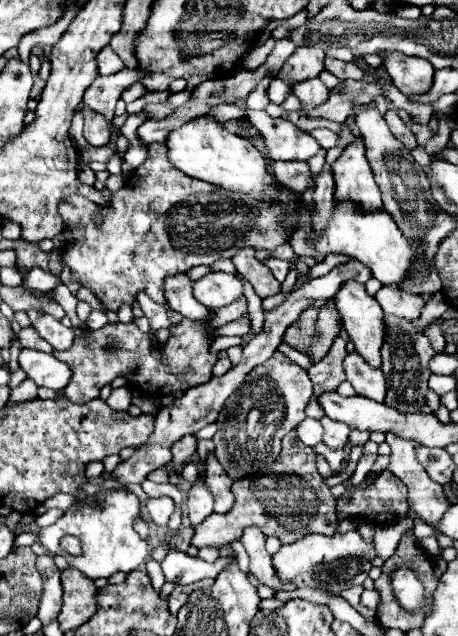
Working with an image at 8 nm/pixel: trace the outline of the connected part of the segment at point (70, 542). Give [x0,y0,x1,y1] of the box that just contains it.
[60,535,81,556]

